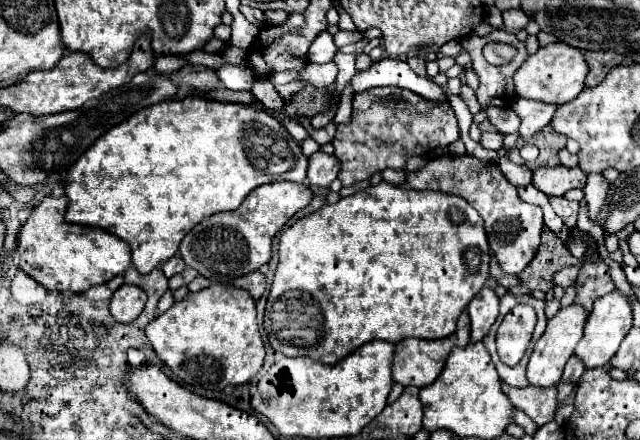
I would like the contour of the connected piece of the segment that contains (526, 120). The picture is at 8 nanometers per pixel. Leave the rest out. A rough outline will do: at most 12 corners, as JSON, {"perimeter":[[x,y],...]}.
{"perimeter":[[516,98],[520,136],[528,140],[550,124],[556,106]]}

